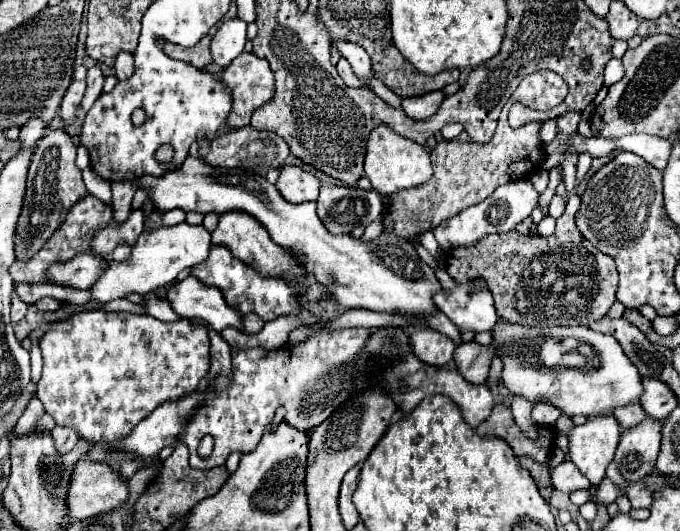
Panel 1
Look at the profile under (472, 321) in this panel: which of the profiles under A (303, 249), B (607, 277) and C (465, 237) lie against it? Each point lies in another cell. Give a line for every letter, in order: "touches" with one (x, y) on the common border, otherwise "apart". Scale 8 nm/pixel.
A: touches (434, 299)
B: touches (493, 301)
C: apart

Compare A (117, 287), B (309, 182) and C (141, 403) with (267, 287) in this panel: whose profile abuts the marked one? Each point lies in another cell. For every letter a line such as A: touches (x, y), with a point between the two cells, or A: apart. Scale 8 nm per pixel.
A: touches (204, 260)
B: apart
C: apart

